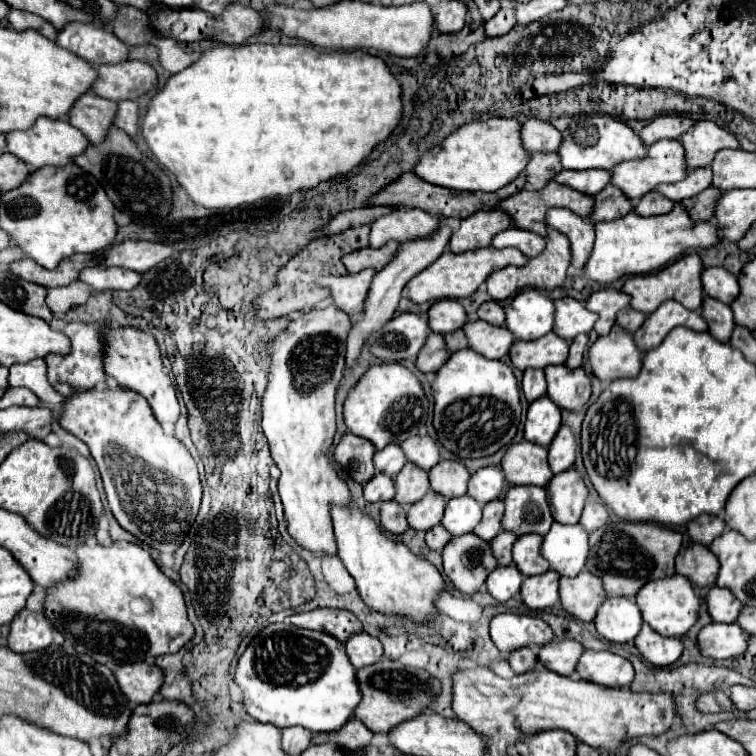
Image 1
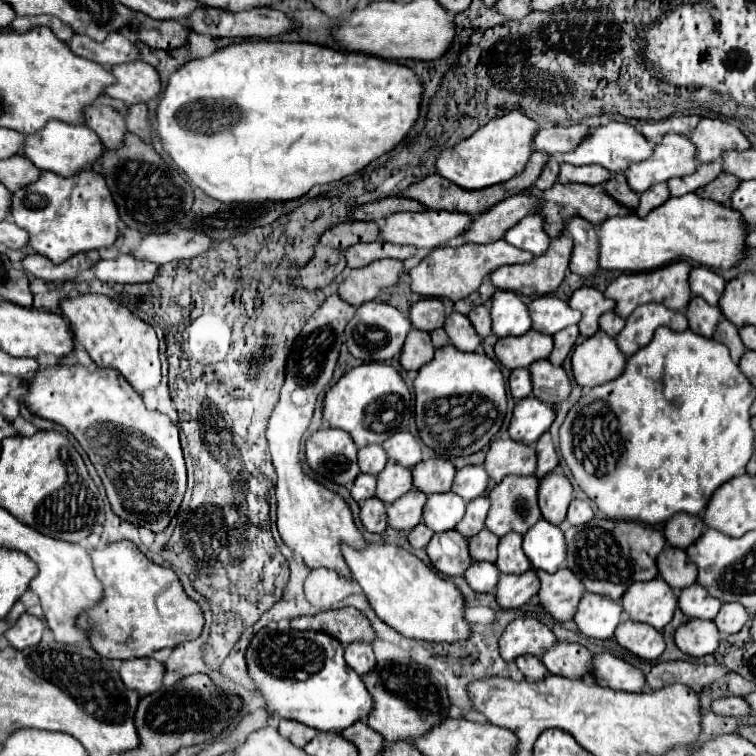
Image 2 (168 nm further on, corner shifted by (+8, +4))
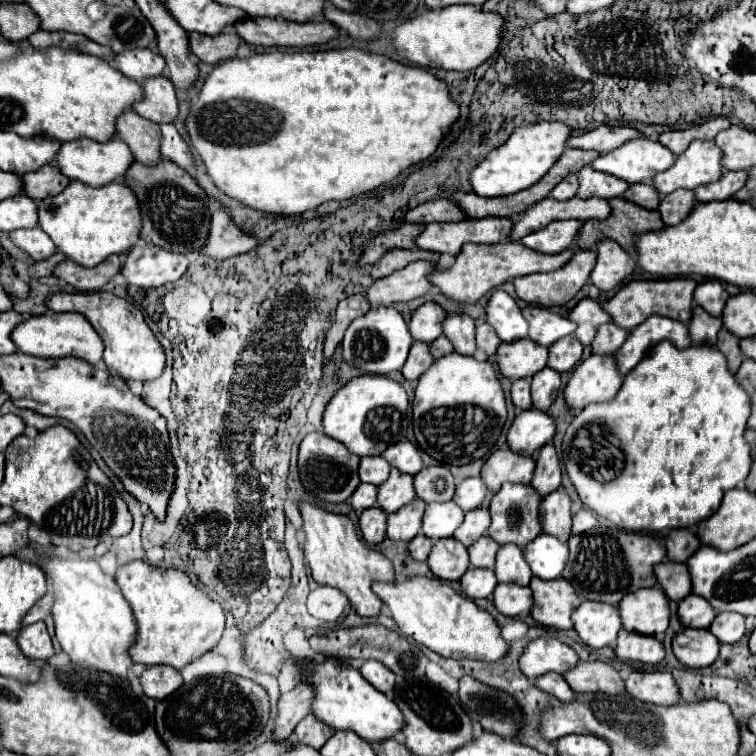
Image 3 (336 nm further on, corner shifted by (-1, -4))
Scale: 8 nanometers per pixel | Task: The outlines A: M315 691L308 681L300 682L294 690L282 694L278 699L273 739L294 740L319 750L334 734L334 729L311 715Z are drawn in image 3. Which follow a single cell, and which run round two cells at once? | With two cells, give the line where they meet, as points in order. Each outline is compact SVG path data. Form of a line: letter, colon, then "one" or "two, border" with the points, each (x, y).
A: two, border (310, 714), (308, 713), (293, 728), (293, 737)

